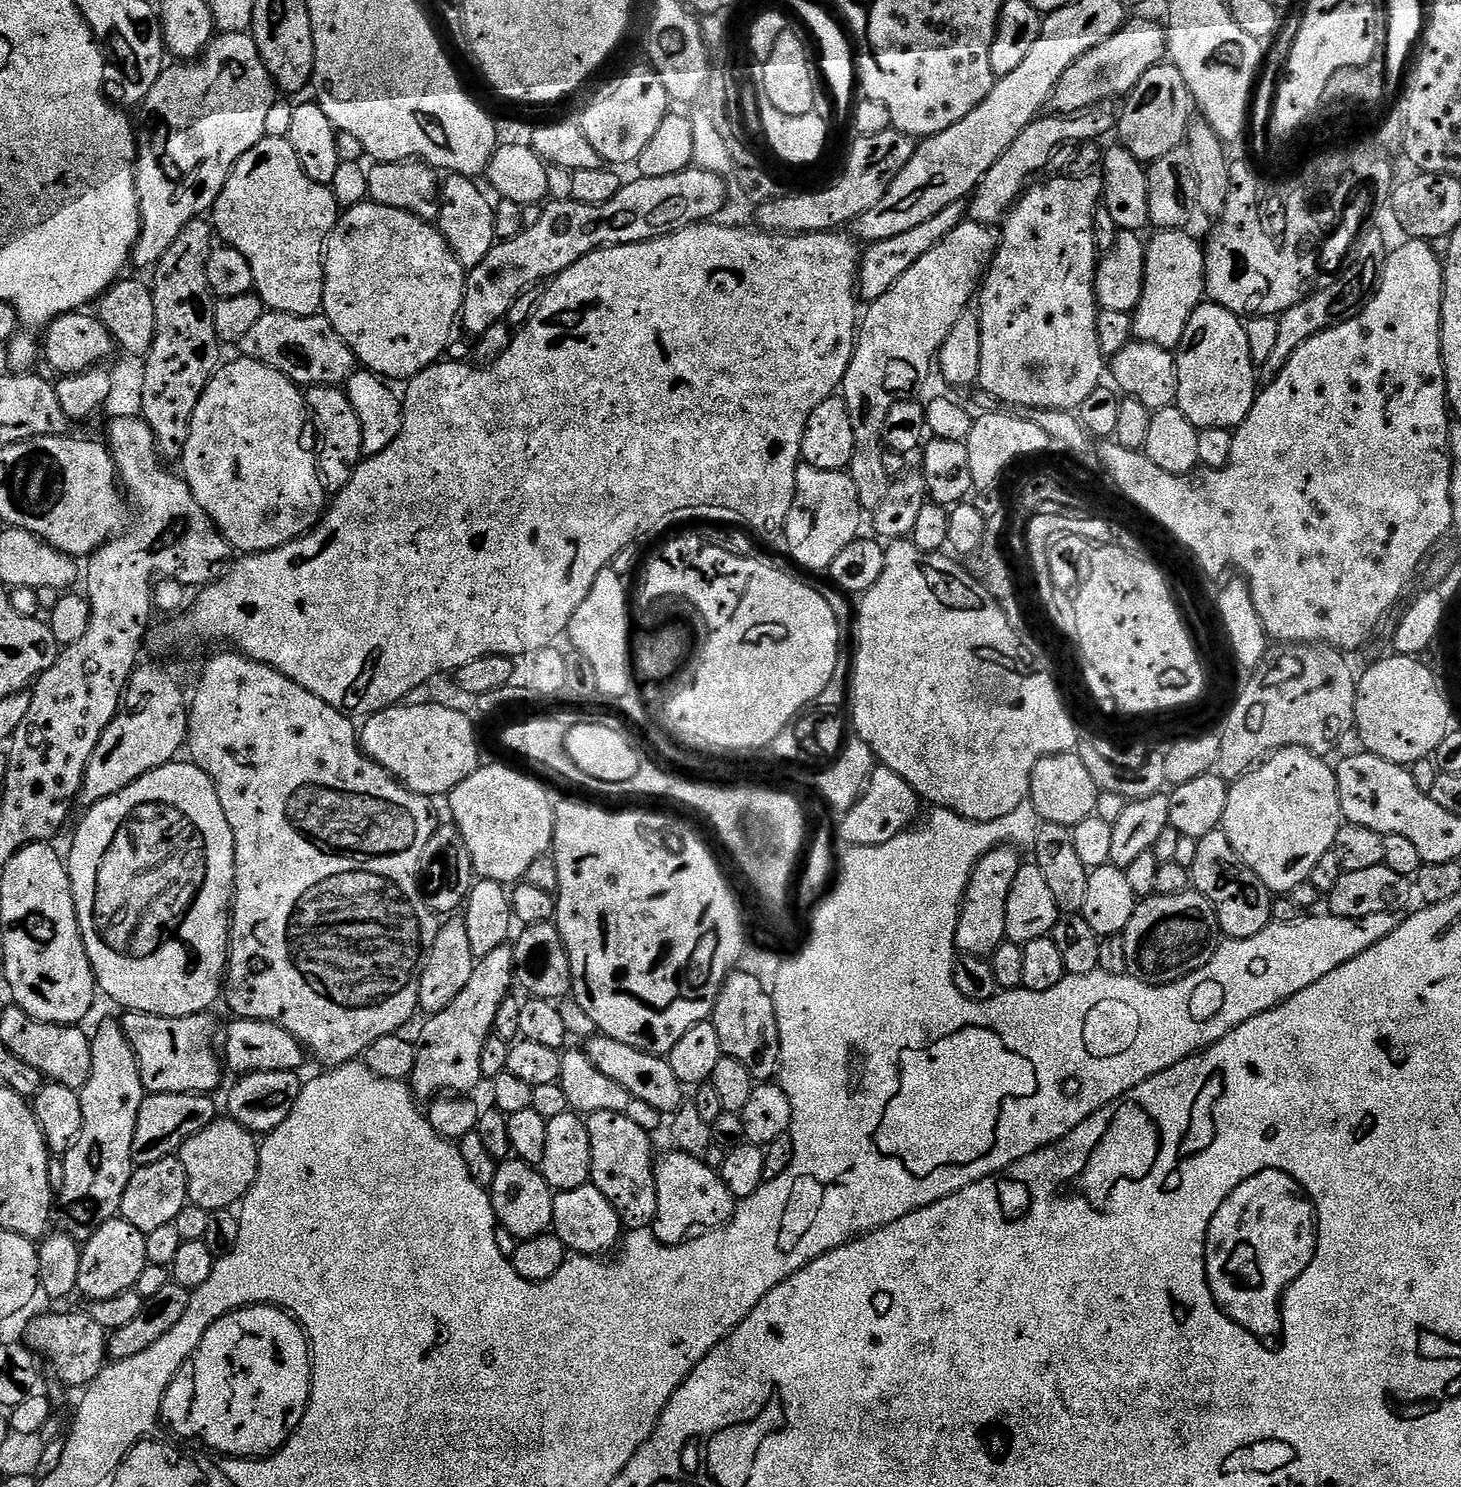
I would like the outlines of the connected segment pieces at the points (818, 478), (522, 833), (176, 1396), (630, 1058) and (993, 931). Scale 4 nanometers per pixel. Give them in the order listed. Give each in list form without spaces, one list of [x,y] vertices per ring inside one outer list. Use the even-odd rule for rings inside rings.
[[[801,463],[796,472],[796,497],[782,529],[783,539],[788,539],[792,556],[804,568],[823,573],[861,535],[862,509],[858,498],[858,486],[854,486],[847,471],[818,470]]]
[[[492,764],[477,768],[470,778],[466,778],[446,797],[451,819],[456,828],[466,838],[470,846],[472,861],[477,877],[493,880],[505,886],[515,885],[527,877],[530,866],[539,856],[549,855],[553,851],[556,838],[556,804],[548,797],[548,792],[536,780],[507,768],[504,764]]]
[[[254,1304],[250,1308],[237,1308],[235,1312],[226,1314],[220,1320],[216,1320],[210,1326],[210,1330],[206,1330],[206,1334],[200,1337],[200,1344],[198,1347],[192,1350],[192,1357],[187,1360],[186,1363],[181,1366],[178,1371],[176,1371],[176,1377],[170,1382],[170,1386],[164,1392],[164,1397],[160,1402],[160,1406],[165,1411],[165,1415],[168,1419],[172,1420],[173,1427],[176,1427],[176,1431],[179,1432],[181,1438],[184,1442],[190,1442],[190,1440],[201,1440],[208,1448],[213,1448],[216,1452],[221,1452],[224,1456],[232,1456],[231,1458],[263,1458],[265,1456],[270,1456],[272,1453],[277,1452],[279,1448],[284,1447],[284,1443],[288,1441],[296,1433],[296,1427],[302,1422],[302,1418],[306,1414],[308,1409],[308,1399],[312,1393],[312,1350],[308,1343],[308,1336],[301,1328],[300,1324],[297,1322],[296,1317],[285,1312],[283,1308],[274,1308],[271,1304]]]
[[[603,1034],[591,1037],[587,1044],[586,1051],[590,1062],[594,1062],[594,1066],[598,1066],[602,1074],[606,1074],[606,1078],[614,1078],[618,1086],[626,1086],[633,1100],[650,1102],[650,1106],[654,1106],[654,1110],[661,1114],[674,1114],[686,1103],[685,1085],[674,1075],[674,1070],[670,1070],[665,1057],[643,1052],[634,1046],[626,1046],[626,1042],[618,1042]]]
[[[1001,846],[987,852],[974,870],[971,882],[968,883],[964,905],[960,907],[960,921],[956,927],[956,950],[965,956],[991,957],[994,950],[1006,940],[1006,898],[1018,870],[1022,857],[1012,846]]]

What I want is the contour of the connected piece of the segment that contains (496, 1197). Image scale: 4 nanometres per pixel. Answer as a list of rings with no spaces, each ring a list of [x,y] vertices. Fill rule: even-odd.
[[[515,1158],[499,1161],[496,1165],[490,1195],[497,1225],[510,1230],[510,1234],[514,1234],[516,1241],[541,1236],[551,1229],[554,1190],[546,1182],[544,1173],[539,1167]]]

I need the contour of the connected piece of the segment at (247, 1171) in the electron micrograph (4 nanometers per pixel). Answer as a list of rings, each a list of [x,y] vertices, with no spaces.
[[[218,1118],[206,1130],[194,1134],[180,1147],[178,1158],[186,1166],[188,1199],[207,1212],[222,1212],[239,1205],[252,1189],[260,1169],[260,1144],[231,1118]]]

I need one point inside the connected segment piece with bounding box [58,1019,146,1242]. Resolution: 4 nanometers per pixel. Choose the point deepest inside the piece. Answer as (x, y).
(98, 1170)

